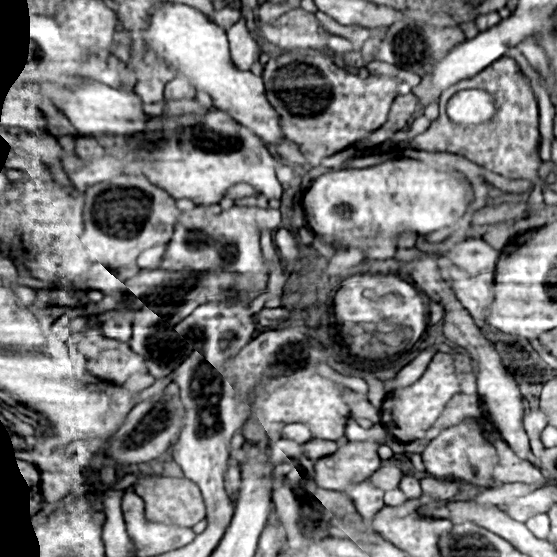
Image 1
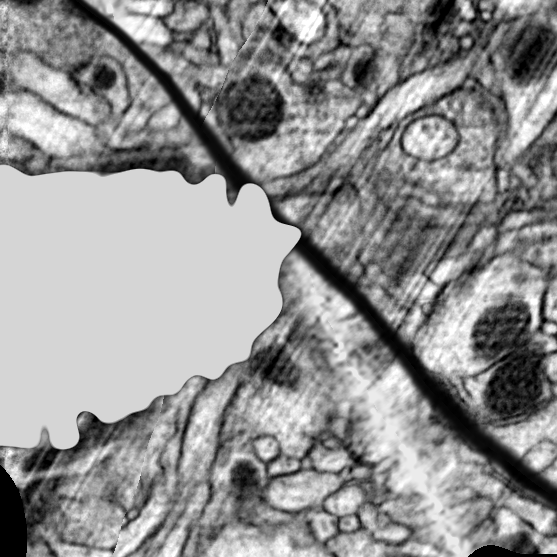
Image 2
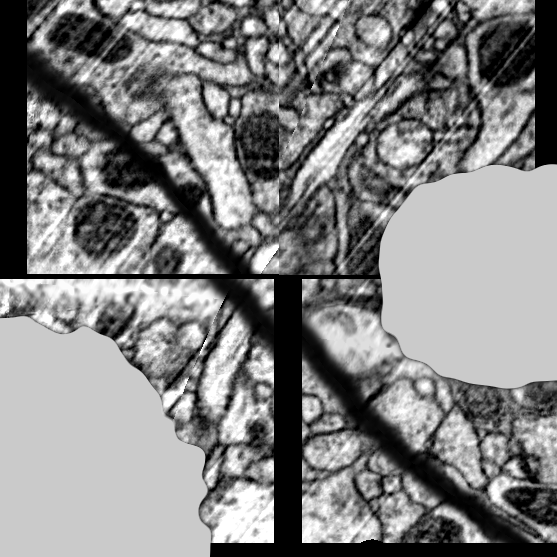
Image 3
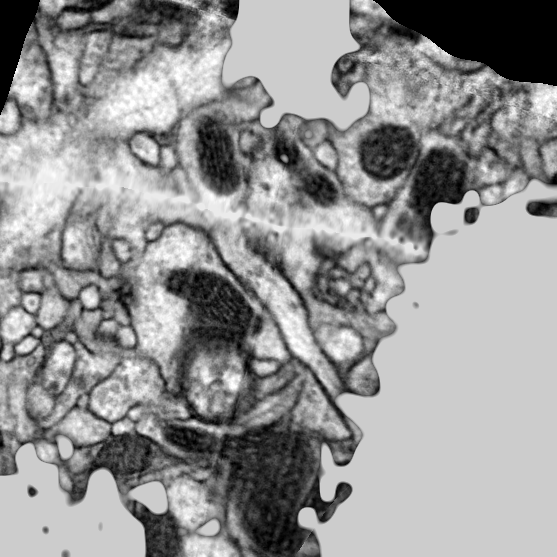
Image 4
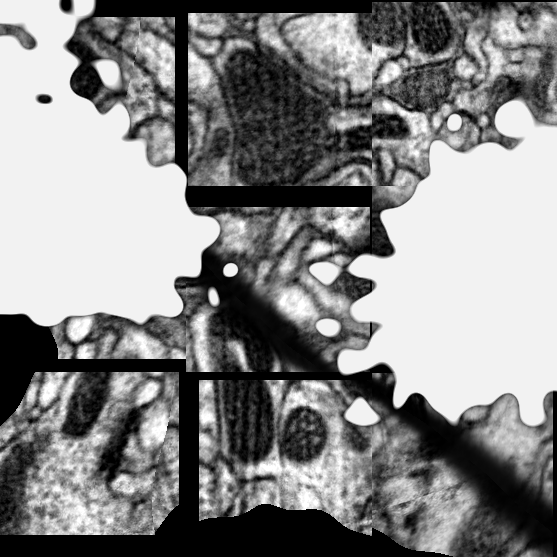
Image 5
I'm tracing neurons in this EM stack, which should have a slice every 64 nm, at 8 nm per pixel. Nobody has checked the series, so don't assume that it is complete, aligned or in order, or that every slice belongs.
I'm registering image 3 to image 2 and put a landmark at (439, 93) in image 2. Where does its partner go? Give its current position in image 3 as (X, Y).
(416, 96)

